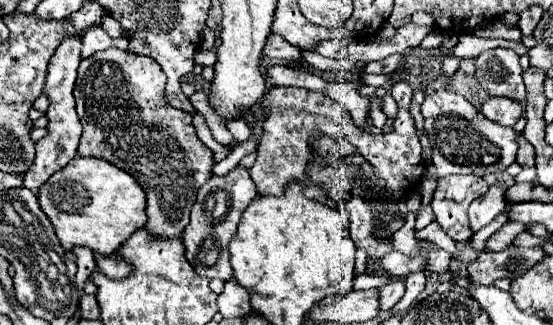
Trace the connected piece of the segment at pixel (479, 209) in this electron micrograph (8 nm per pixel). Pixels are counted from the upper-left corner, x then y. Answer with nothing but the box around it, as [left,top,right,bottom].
[468,183,506,233]

